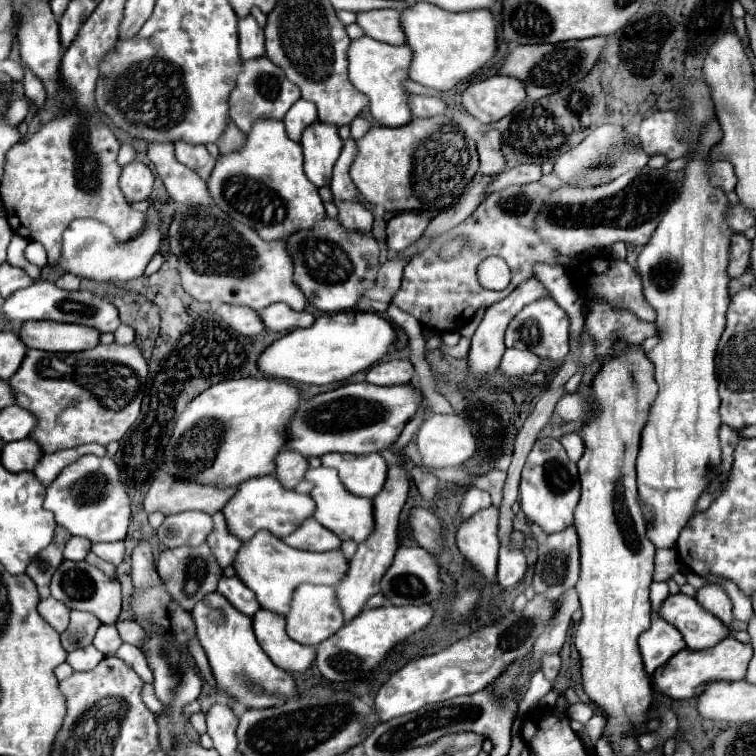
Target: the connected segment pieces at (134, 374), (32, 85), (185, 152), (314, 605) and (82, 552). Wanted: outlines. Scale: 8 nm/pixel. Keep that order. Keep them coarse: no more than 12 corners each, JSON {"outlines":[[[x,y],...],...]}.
{"outlines":[[[135,343],[29,349],[9,379],[43,455],[123,439],[147,361]],[[25,71],[25,97],[37,107],[45,107],[45,89],[31,71]],[[175,143],[179,163],[205,181],[217,163],[203,145]],[[335,587],[295,591],[287,635],[317,647],[343,627]],[[71,537],[63,549],[69,561],[85,561],[91,543]]]}

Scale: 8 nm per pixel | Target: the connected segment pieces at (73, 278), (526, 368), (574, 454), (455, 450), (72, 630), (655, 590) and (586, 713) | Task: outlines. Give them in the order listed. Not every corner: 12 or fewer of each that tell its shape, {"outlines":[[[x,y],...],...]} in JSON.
{"outlines":[[[63,273],[55,285],[67,291],[79,289],[79,277]],[[507,349],[499,369],[509,379],[531,375],[541,359],[525,349]],[[577,433],[561,435],[559,443],[577,461],[583,455],[583,441]],[[429,415],[415,437],[429,467],[463,465],[477,447],[459,415]],[[71,611],[63,649],[87,647],[99,625],[95,615]],[[651,583],[651,607],[659,609],[669,595],[667,583]],[[585,703],[570,705],[569,718],[586,724],[593,708]]]}

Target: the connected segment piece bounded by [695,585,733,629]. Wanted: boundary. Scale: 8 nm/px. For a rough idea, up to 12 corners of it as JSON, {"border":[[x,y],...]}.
{"border":[[707,585],[695,599],[727,629],[733,603],[721,587]]}

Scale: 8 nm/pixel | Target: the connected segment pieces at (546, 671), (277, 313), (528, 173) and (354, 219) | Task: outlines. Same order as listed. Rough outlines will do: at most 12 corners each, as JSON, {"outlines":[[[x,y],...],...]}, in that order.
{"outlines":[[[547,655],[543,661],[543,675],[553,683],[561,659],[559,655]],[[285,303],[261,311],[271,331],[311,327],[315,315],[293,311]],[[527,162],[503,171],[489,185],[501,191],[509,185],[540,180],[541,165]],[[335,203],[345,229],[371,235],[373,215],[361,203]]]}

